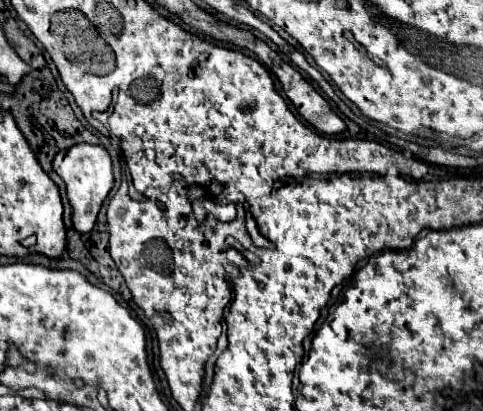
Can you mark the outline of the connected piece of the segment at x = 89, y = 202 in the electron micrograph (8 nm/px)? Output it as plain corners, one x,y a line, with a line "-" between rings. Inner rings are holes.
74,144
68,150
62,150
54,156
52,160
54,172
64,180
66,184
66,196
72,206
72,224
80,234
86,234
92,230
96,224
98,210
108,196
108,192
114,186
114,176
112,176
112,160
102,146
94,144

